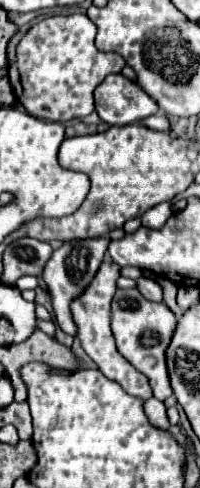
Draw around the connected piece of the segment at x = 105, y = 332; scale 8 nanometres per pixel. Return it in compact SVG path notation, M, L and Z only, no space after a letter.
M101 263L97 275L93 277L93 281L85 287L85 291L73 299L71 303L71 315L73 315L73 323L77 325L77 339L81 341L85 353L97 363L97 367L103 371L105 377L117 381L129 395L139 397L139 399L149 399L151 397L151 387L147 377L143 377L143 373L139 373L137 369L133 369L133 365L129 365L115 347L113 341L113 333L109 327L109 319L111 319L111 299L115 293L115 281L119 279L119 267L113 263Z

